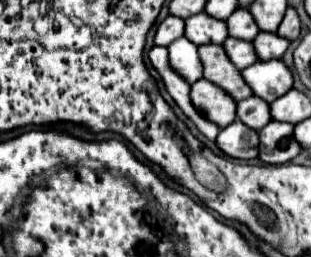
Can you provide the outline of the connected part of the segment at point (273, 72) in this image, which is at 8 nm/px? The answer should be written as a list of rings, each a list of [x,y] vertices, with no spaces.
[[[272,60],[268,64],[252,64],[242,72],[244,82],[250,86],[254,96],[272,102],[284,96],[292,88],[292,72],[282,60]]]

